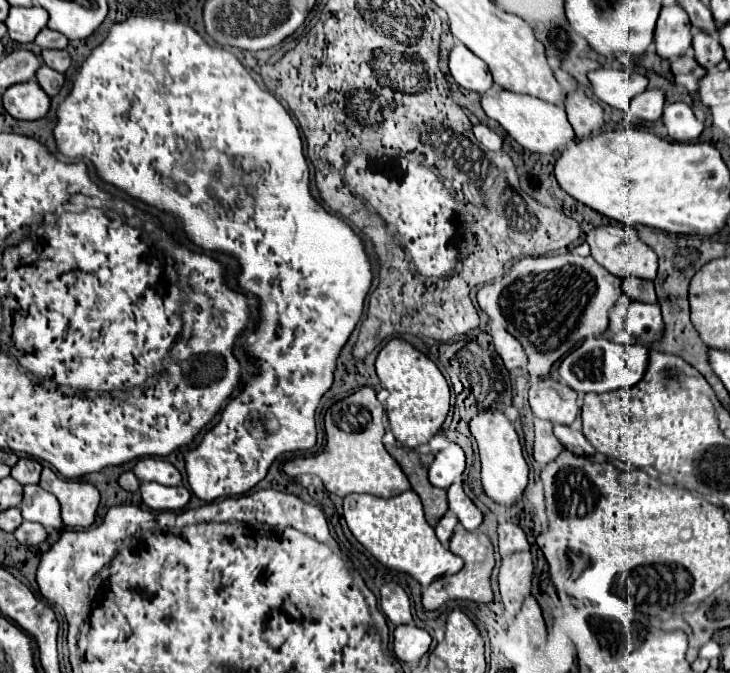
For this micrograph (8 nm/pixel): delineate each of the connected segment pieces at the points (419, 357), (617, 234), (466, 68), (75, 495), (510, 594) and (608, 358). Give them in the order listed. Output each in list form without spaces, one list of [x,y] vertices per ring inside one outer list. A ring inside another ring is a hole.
[[[390,339],[376,357],[376,373],[382,385],[390,391],[390,397],[386,399],[386,415],[394,437],[404,447],[412,449],[428,443],[432,435],[440,431],[450,411],[450,389],[440,369],[408,341]]]
[[[600,225],[596,229],[592,229],[586,237],[586,243],[590,245],[592,257],[612,275],[624,279],[624,277],[640,277],[640,279],[655,279],[658,270],[658,257],[654,255],[654,251],[644,245],[636,231],[626,227],[626,229],[616,229],[616,227],[608,227],[608,225]]]
[[[456,43],[450,51],[450,73],[456,83],[468,91],[486,93],[494,85],[488,65],[484,65],[484,61],[480,61],[464,43]]]
[[[44,467],[40,487],[56,495],[56,499],[60,501],[64,525],[86,529],[94,523],[94,515],[100,503],[100,493],[94,485],[60,479],[50,467]]]
[[[528,551],[514,553],[502,559],[498,583],[500,583],[502,603],[510,617],[514,617],[520,611],[524,597],[528,597],[532,585],[532,573],[534,573],[534,565]]]
[[[604,337],[586,339],[576,351],[572,351],[560,363],[560,379],[574,391],[582,393],[606,393],[616,389],[634,387],[648,369],[648,349],[642,345],[620,345]]]

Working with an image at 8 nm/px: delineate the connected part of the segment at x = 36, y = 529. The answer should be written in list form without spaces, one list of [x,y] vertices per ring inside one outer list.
[[[24,521],[14,531],[14,535],[22,545],[40,545],[48,539],[48,531],[40,523],[30,523],[30,521]]]

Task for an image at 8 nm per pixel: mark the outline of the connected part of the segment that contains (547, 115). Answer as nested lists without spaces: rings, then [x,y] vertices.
[[[498,91],[496,97],[482,95],[482,109],[494,121],[498,121],[510,137],[514,137],[524,149],[534,153],[554,153],[560,151],[568,141],[574,141],[574,129],[566,119],[564,107],[556,107],[552,103],[540,101],[530,95],[518,95],[510,91]]]

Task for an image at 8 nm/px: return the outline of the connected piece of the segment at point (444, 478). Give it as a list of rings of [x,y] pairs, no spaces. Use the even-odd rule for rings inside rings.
[[[450,443],[446,449],[436,453],[434,463],[430,465],[430,483],[434,487],[450,487],[464,473],[464,451]]]

